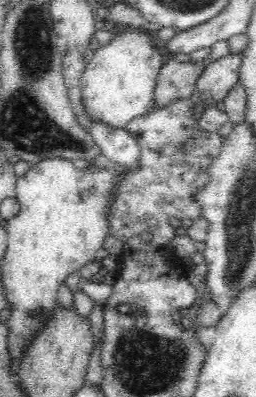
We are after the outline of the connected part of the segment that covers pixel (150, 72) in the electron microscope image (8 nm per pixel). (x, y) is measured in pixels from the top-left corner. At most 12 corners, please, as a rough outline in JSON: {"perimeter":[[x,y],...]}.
{"perimeter":[[146,30],[93,51],[81,81],[91,123],[153,111],[167,58]]}

